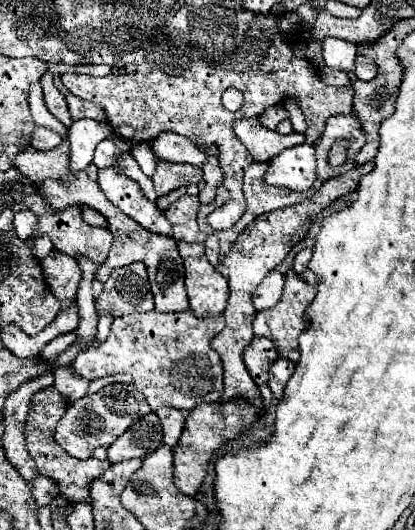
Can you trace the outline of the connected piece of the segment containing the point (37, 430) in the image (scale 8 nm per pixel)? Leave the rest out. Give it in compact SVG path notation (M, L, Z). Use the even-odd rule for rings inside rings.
M47 386L39 392L33 394L31 398L31 412L27 414L27 422L25 422L25 448L31 454L31 458L35 460L35 468L41 476L47 476L51 480L57 482L61 494L67 498L67 502L77 504L77 502L85 502L91 504L91 482L99 478L99 474L103 474L111 462L109 460L97 460L97 458L89 458L89 460L77 460L71 458L53 438L55 426L57 422L63 418L67 410L67 400L57 392L55 386Z

